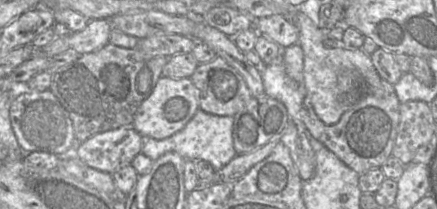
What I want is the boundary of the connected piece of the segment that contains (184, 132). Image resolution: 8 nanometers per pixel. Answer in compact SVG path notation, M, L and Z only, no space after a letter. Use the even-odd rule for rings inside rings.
M199 108L183 129L166 139L157 140L142 136L141 152L152 161L157 160L168 152L176 152L185 159L195 162L198 160L207 161L217 171L222 169L237 155L232 138L233 122L234 116L214 115Z

